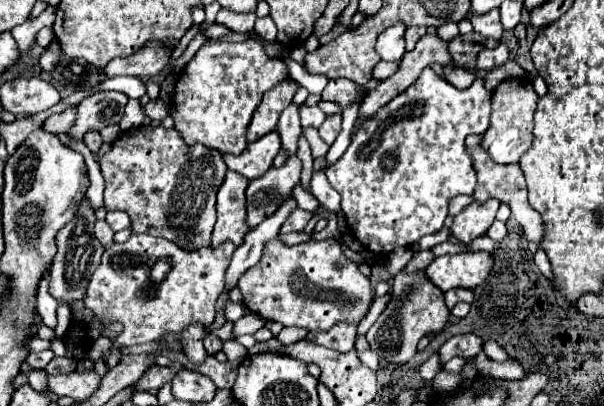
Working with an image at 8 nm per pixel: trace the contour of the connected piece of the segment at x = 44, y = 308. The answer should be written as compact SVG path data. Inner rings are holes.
M45 275L45 277L41 279L41 289L39 289L39 293L37 293L37 305L39 305L41 321L43 321L47 327L55 329L55 327L57 327L58 303L51 297L51 295L49 295L47 283L49 283L49 275Z

